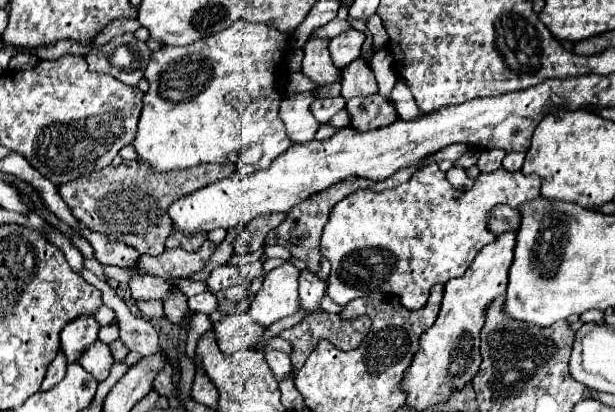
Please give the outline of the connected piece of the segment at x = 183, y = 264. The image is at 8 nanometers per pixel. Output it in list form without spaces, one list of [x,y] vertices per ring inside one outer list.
[[[206,239],[204,245],[196,253],[186,253],[184,249],[166,249],[162,255],[140,257],[140,269],[136,273],[152,273],[152,277],[190,277],[192,273],[206,267],[214,251],[218,249],[218,243]]]

